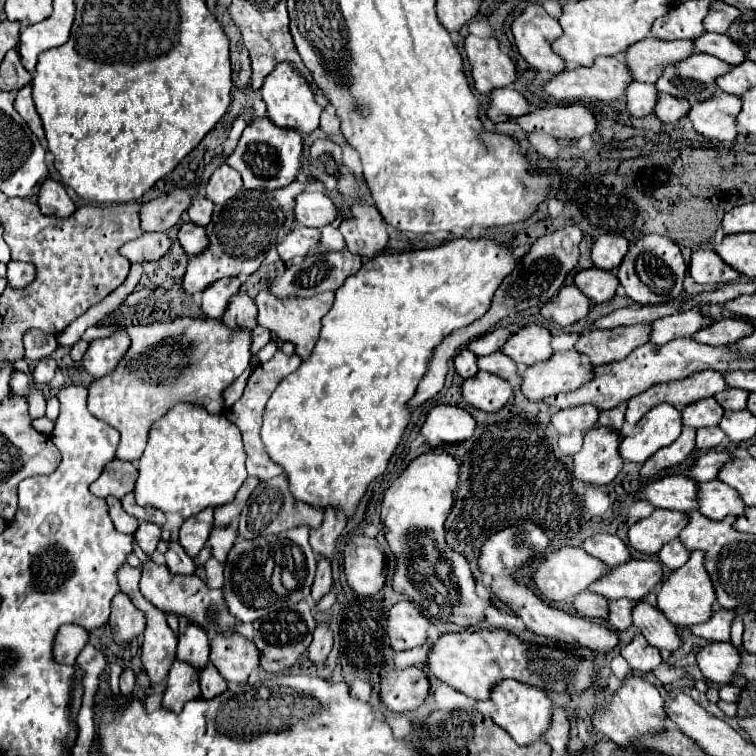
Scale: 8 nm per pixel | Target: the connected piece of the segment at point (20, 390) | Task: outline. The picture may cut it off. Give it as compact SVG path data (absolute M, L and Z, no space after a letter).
M15 369L11 375L9 385L12 389L12 392L14 392L17 395L26 397L29 394L31 386L30 376Z

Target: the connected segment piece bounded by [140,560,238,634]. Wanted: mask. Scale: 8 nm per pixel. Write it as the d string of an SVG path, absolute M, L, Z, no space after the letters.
M146 560L142 564L142 580L140 580L140 590L146 600L150 600L160 612L164 614L176 614L184 616L192 624L200 626L202 630L210 634L224 634L224 632L236 632L236 616L228 612L228 606L224 604L224 592L208 588L206 582L198 576L174 576L170 570L162 564L154 564L152 560Z

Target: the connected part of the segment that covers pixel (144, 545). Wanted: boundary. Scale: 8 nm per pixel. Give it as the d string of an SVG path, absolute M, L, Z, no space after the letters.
M142 522L140 528L136 530L134 538L136 538L138 546L142 548L142 552L146 556L152 556L152 552L156 550L156 544L160 540L160 526L156 526L152 522Z

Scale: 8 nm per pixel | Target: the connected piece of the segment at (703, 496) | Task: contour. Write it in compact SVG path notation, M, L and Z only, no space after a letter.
M720 480L702 482L698 490L698 502L700 512L712 520L722 520L730 514L742 516L746 510L746 504L744 500L740 500L740 494Z

